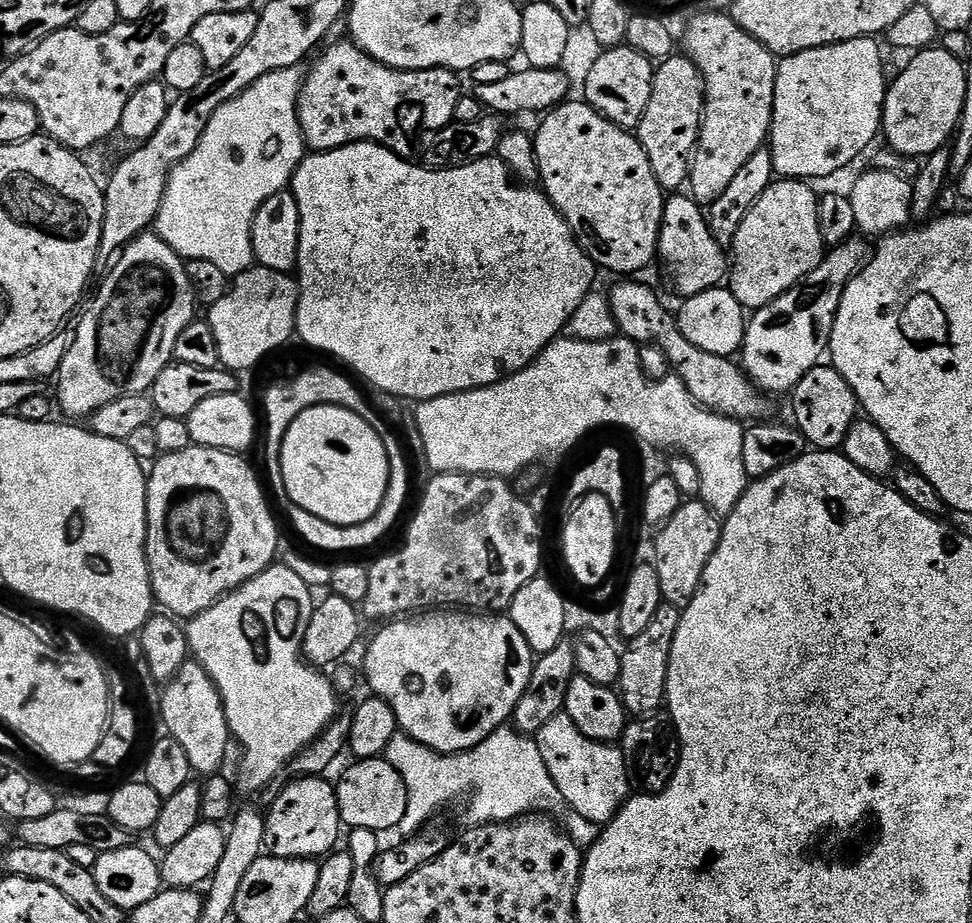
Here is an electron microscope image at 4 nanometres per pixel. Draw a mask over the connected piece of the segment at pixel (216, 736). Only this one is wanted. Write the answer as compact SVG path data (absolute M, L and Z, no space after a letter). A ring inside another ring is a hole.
M195 662L186 663L178 670L175 678L168 681L163 692L164 697L159 697L158 705L160 704L160 716L164 719L165 726L168 727L167 735L176 740L178 746L182 746L182 750L186 750L186 758L190 758L193 773L219 773L223 769L220 767L224 764L224 755L228 752L228 744L230 745L230 733L224 707L222 706L222 698L214 686L210 674L206 674L206 670L201 664Z

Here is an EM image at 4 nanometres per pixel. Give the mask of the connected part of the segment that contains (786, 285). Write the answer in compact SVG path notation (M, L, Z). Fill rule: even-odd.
M777 179L764 191L762 198L754 202L750 214L742 218L742 226L738 226L738 234L730 249L730 271L726 286L745 310L755 310L774 302L824 261L826 245L822 242L822 230L818 226L820 202L817 193L812 193L812 188L811 183L802 180Z

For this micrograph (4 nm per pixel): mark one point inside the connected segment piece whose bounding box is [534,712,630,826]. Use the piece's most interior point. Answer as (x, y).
(591, 776)

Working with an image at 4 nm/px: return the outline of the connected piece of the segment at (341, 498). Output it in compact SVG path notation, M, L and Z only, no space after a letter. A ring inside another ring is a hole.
M325 402L294 418L278 457L287 499L311 516L337 528L352 528L378 514L388 489L388 459L382 438L370 430L360 412Z

